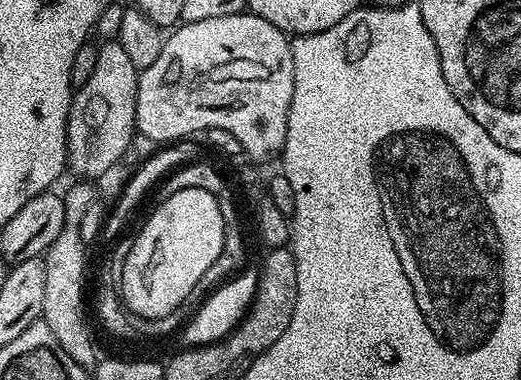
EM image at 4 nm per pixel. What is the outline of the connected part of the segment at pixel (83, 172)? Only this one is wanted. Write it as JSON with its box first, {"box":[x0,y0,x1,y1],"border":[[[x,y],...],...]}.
{"box":[67,40,139,180],"border":[[[118,40],[105,41],[97,49],[94,72],[90,72],[90,80],[73,93],[68,113],[67,169],[73,170],[77,179],[100,180],[111,166],[119,164],[120,157],[127,152],[132,136],[137,133],[135,100],[139,78],[134,60],[130,60],[126,48],[122,48]]]}

